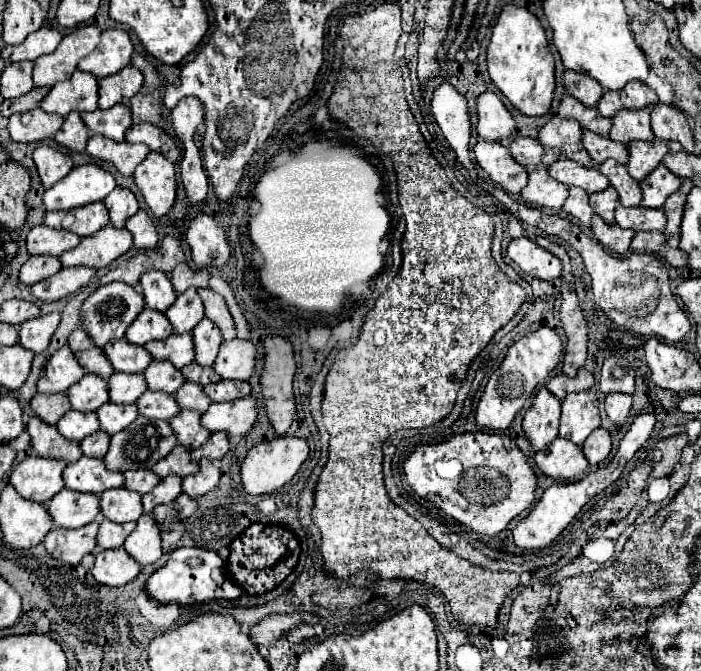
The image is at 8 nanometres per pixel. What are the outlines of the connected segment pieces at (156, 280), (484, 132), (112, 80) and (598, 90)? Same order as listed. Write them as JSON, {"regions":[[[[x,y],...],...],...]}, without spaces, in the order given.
{"regions":[[[[148,271],[140,279],[146,305],[156,311],[166,311],[178,297],[176,289],[172,287],[170,277],[164,271]]],[[[486,91],[478,97],[478,135],[486,141],[500,143],[508,139],[516,131],[516,121],[512,119],[510,111],[504,107],[502,99]]],[[[128,65],[122,71],[108,75],[100,81],[100,101],[98,107],[100,109],[108,109],[116,103],[126,103],[130,101],[142,87],[144,83],[144,75],[140,69]]],[[[576,71],[564,73],[564,85],[566,85],[566,91],[586,107],[594,107],[604,95],[604,89],[596,79],[590,79],[590,75],[582,75]]]]}

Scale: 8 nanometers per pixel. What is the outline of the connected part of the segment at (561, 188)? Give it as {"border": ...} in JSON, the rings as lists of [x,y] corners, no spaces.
{"border":[[[534,167],[528,177],[528,185],[522,189],[520,197],[532,205],[532,207],[542,207],[550,211],[560,211],[566,197],[568,197],[568,187],[558,183],[548,175],[546,167]]]}

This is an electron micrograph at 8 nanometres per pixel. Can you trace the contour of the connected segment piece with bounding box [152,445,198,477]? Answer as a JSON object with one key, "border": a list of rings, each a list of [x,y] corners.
{"border":[[[178,445],[178,447],[174,447],[174,451],[172,451],[166,459],[158,461],[152,469],[154,469],[160,477],[166,477],[166,475],[170,475],[170,473],[176,473],[176,475],[186,477],[186,475],[196,473],[196,471],[198,471],[198,465],[190,459],[190,449],[184,447],[184,445]]]}

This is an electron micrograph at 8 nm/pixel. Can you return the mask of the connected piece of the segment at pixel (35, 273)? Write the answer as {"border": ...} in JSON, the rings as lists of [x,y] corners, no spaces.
{"border":[[[42,255],[42,257],[30,257],[20,271],[20,279],[26,285],[34,285],[38,281],[44,281],[46,277],[52,277],[62,269],[62,263],[58,257],[52,255]]]}

